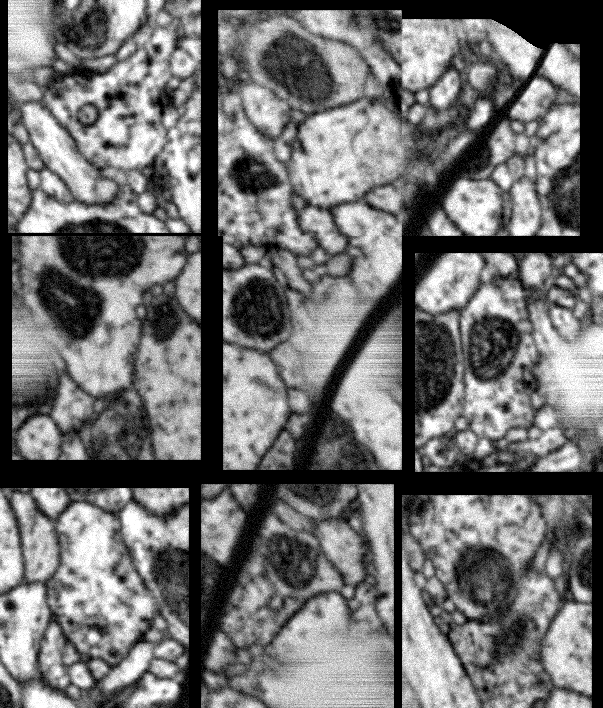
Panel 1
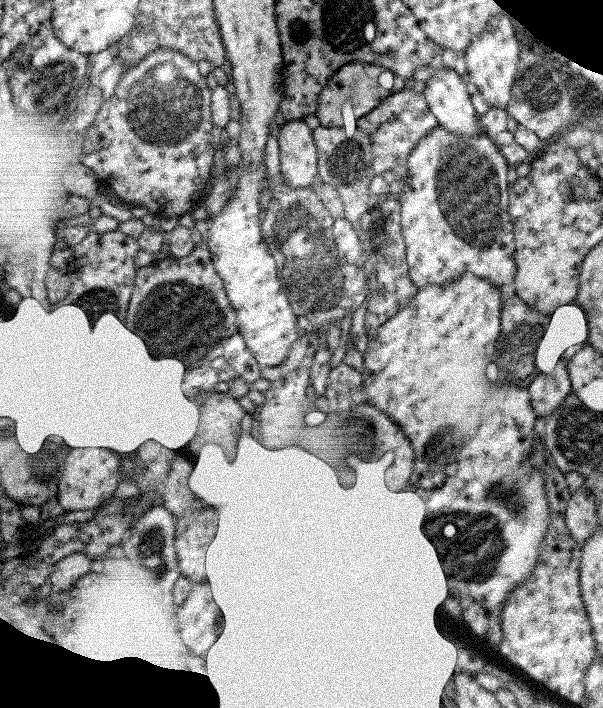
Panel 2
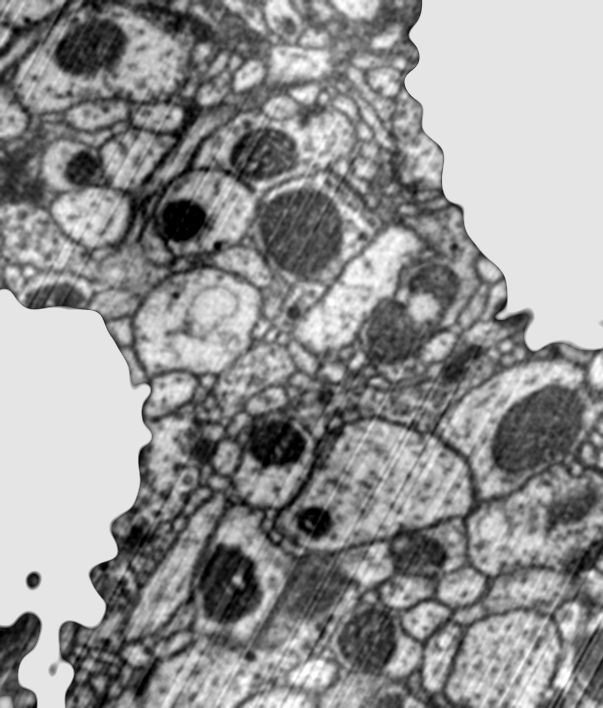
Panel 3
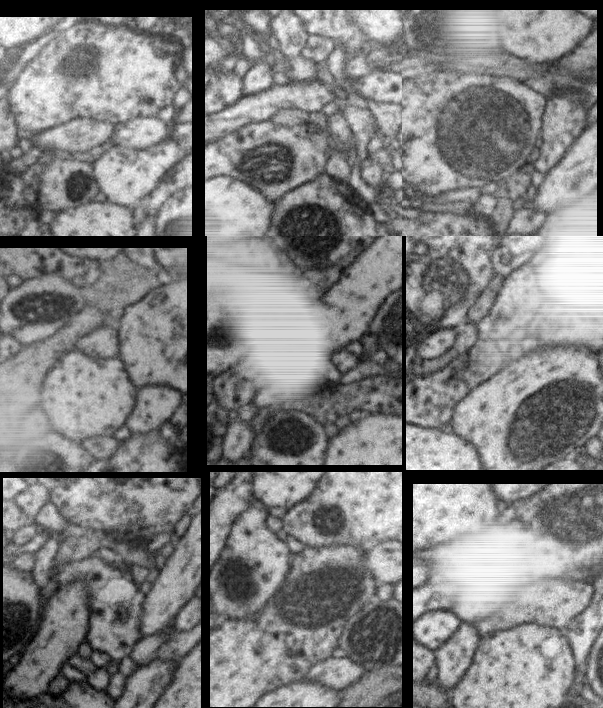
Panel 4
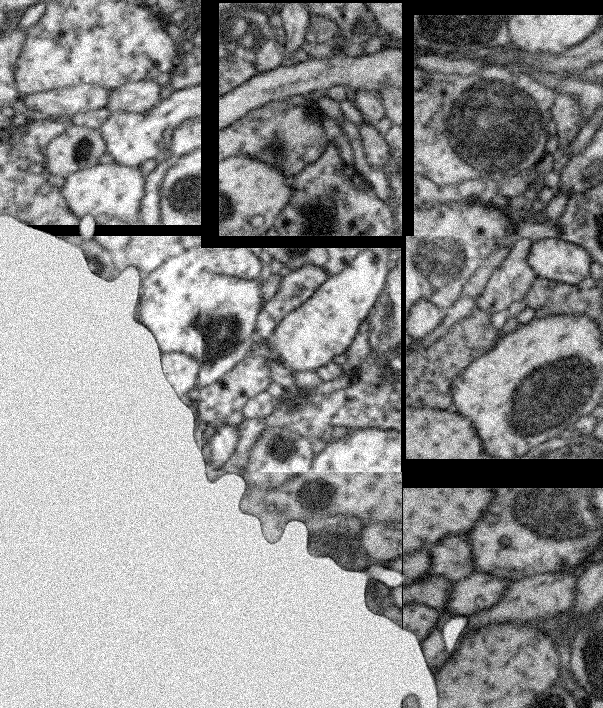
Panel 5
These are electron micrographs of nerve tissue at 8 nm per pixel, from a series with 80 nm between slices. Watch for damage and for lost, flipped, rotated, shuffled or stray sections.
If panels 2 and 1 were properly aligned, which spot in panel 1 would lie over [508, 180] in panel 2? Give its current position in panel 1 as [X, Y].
[167, 623]

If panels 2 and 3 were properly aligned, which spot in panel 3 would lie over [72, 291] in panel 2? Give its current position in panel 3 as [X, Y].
[282, 124]

